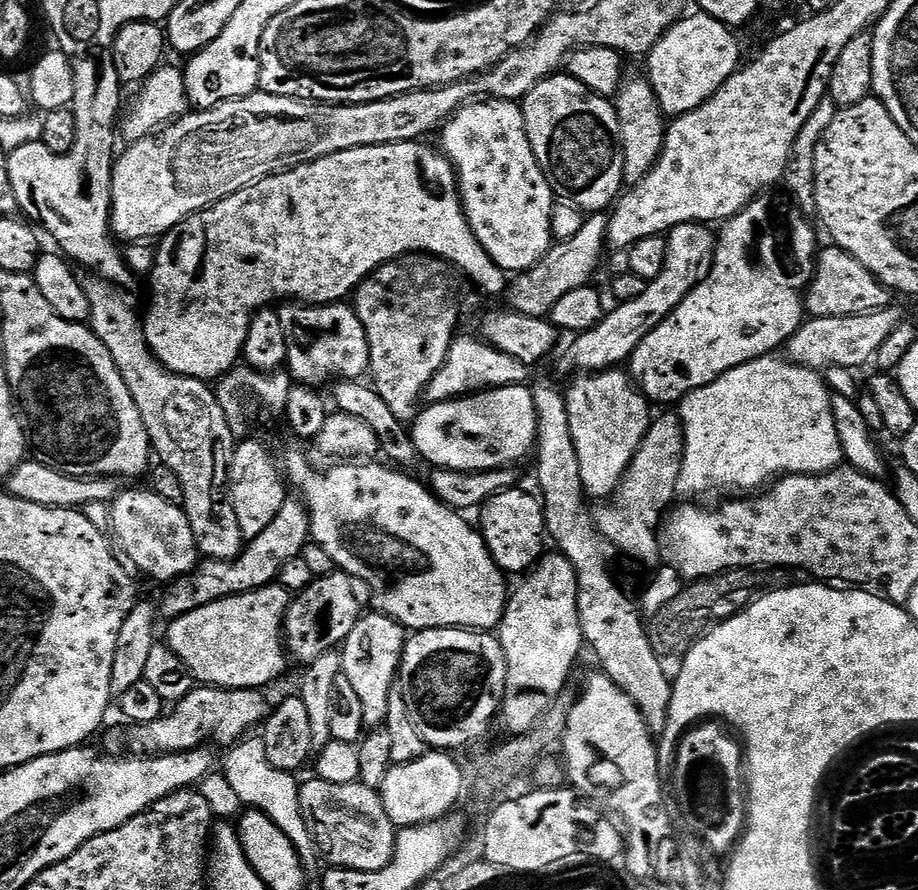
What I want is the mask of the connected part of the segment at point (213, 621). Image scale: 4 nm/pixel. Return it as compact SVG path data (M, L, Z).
M273 582L266 588L256 588L252 592L243 592L230 598L222 598L218 602L210 602L198 610L190 610L190 614L182 614L167 625L166 643L178 654L182 662L192 672L193 681L213 688L254 688L267 689L271 680L276 680L284 672L286 661L286 645L282 635L284 616L288 612L290 594L279 583Z

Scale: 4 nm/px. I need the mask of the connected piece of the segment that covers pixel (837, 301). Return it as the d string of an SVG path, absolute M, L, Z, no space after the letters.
M835 246L827 247L819 249L816 270L806 289L806 312L809 317L842 318L866 314L893 303L893 293L876 281L874 274L870 274L870 270L866 270L858 258Z

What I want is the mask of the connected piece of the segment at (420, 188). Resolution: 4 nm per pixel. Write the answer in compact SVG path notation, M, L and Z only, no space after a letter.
M403 140L397 144L375 144L374 146L358 146L357 148L351 148L350 150L342 150L338 154L330 154L329 156L323 156L318 158L314 162L309 164L299 164L297 168L289 168L287 172L278 172L275 176L265 176L263 180L256 181L255 184L249 184L247 188L238 190L234 194L230 194L225 200L218 200L211 208L206 208L202 212L195 212L194 215L189 216L188 219L182 221L178 226L174 226L170 231L164 233L159 237L158 245L160 249L156 252L156 261L152 264L152 297L148 300L148 313L142 316L142 329L144 331L144 338L148 343L148 349L156 356L156 360L164 368L168 368L174 374L179 376L189 376L195 380L203 380L205 382L216 382L221 378L227 377L228 373L233 368L237 367L241 363L244 354L244 343L248 337L248 331L250 330L250 322L253 316L260 311L261 308L267 308L275 305L276 296L280 299L280 302L299 302L301 304L335 304L343 301L345 298L351 297L355 293L356 287L370 275L371 272L378 271L384 264L390 263L391 260L398 260L402 256L410 256L413 254L423 254L425 256L437 256L439 260L444 260L448 264L451 264L453 269L461 277L468 276L468 280L476 288L481 288L488 296L500 296L509 291L510 280L506 275L503 268L499 268L494 262L494 258L490 258L490 254L486 254L486 250L482 246L482 242L478 242L478 238L474 234L474 230L470 226L470 222L466 218L464 213L464 203L460 201L460 190L458 187L458 181L456 179L456 169L453 168L451 160L444 155L443 151L431 148L430 145L424 144L428 142L421 142L420 140Z

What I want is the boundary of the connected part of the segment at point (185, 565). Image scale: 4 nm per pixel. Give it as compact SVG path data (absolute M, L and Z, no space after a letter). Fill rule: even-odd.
M125 489L112 501L109 512L111 531L123 550L121 553L144 573L154 576L158 572L162 583L168 584L199 564L194 532L181 505L166 502L151 490Z

